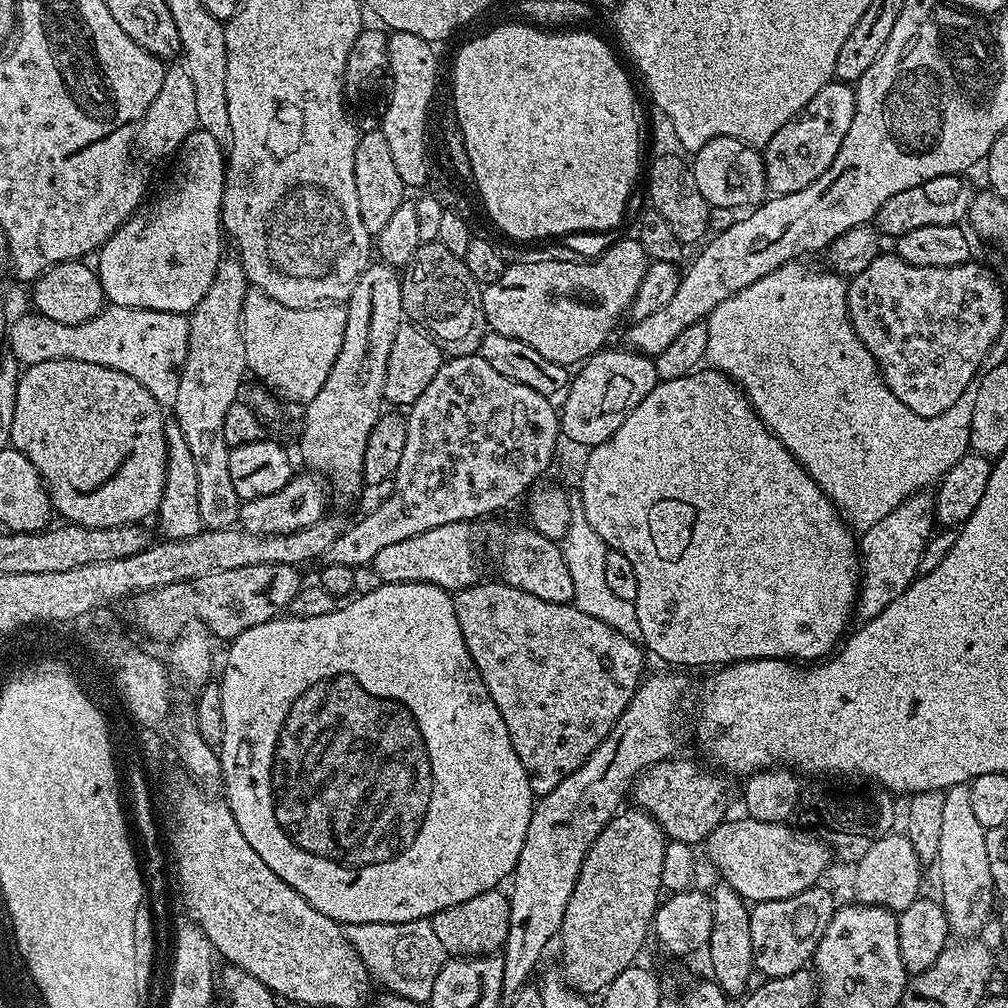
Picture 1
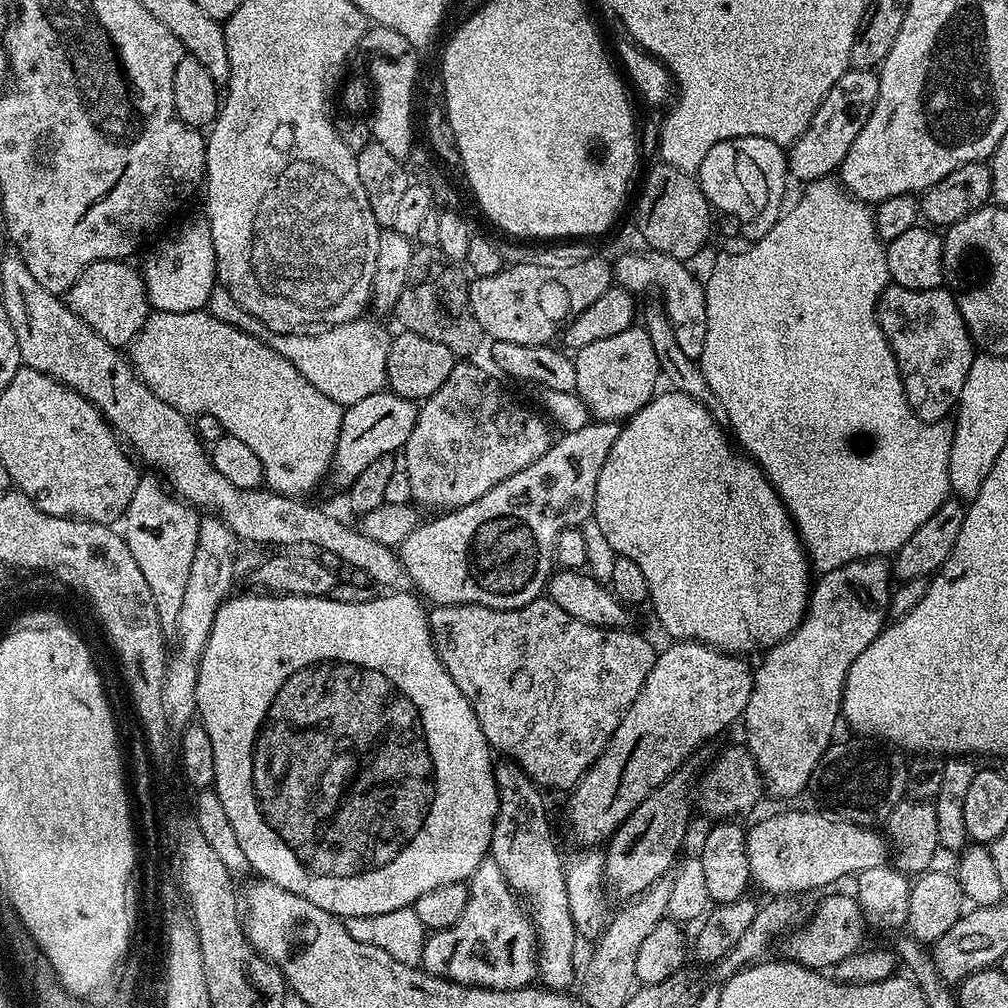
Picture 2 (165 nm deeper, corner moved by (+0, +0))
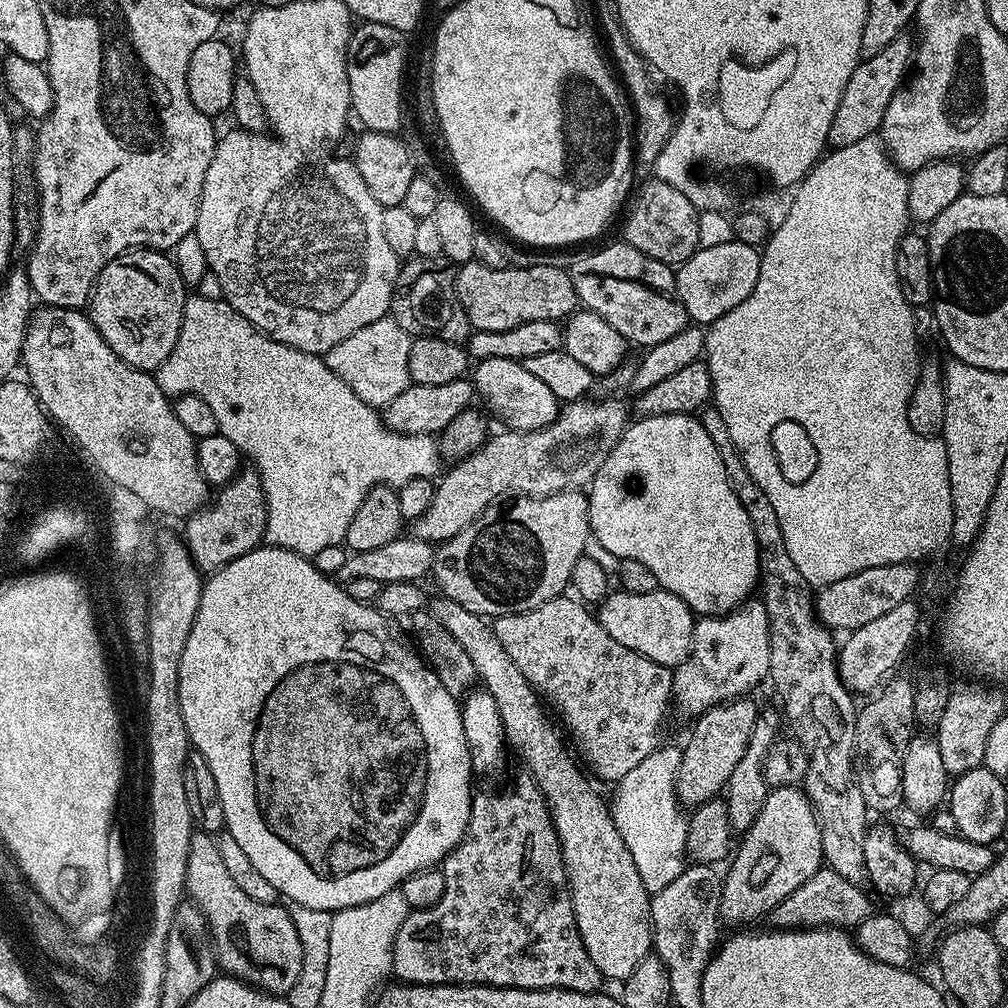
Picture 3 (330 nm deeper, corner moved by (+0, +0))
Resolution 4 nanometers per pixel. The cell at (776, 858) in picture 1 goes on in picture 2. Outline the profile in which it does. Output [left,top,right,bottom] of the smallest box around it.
[749,812,889,894]

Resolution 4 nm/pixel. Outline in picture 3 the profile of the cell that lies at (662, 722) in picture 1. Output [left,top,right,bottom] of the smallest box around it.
[672,598,770,718]

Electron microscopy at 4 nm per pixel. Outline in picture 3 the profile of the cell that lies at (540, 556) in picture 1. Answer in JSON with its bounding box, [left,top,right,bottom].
[598,590,696,669]

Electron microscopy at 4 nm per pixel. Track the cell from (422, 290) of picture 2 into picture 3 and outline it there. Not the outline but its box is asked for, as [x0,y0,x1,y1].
[390,258,474,345]

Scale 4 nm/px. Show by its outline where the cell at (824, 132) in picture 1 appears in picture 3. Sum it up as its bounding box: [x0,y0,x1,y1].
[828,35,914,148]

